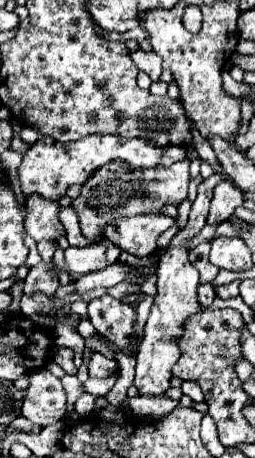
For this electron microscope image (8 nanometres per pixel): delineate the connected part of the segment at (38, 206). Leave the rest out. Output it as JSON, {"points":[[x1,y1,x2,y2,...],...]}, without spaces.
{"points":[[32,195,26,203,28,215,26,215,26,233,34,241,58,241,62,235,66,235,66,229,62,221,58,219,60,205,56,201,48,201,40,195]]}

